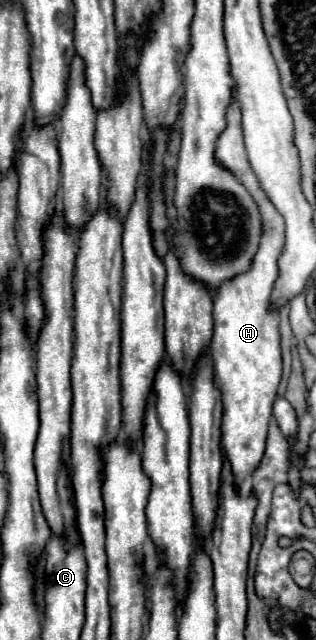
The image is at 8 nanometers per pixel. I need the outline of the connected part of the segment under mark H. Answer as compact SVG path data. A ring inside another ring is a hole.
M238 97L228 105L226 129L216 139L214 157L218 165L230 173L248 189L256 201L262 217L262 235L258 251L252 257L248 271L222 281L214 291L214 335L210 353L214 361L214 381L222 391L224 417L222 417L222 449L232 463L232 473L240 485L246 473L260 463L268 423L272 417L272 403L282 377L282 351L280 351L280 321L278 311L272 309L272 291L278 279L278 257L284 249L284 219L270 203L266 191L260 187L256 173L252 171L242 137L242 109Z

